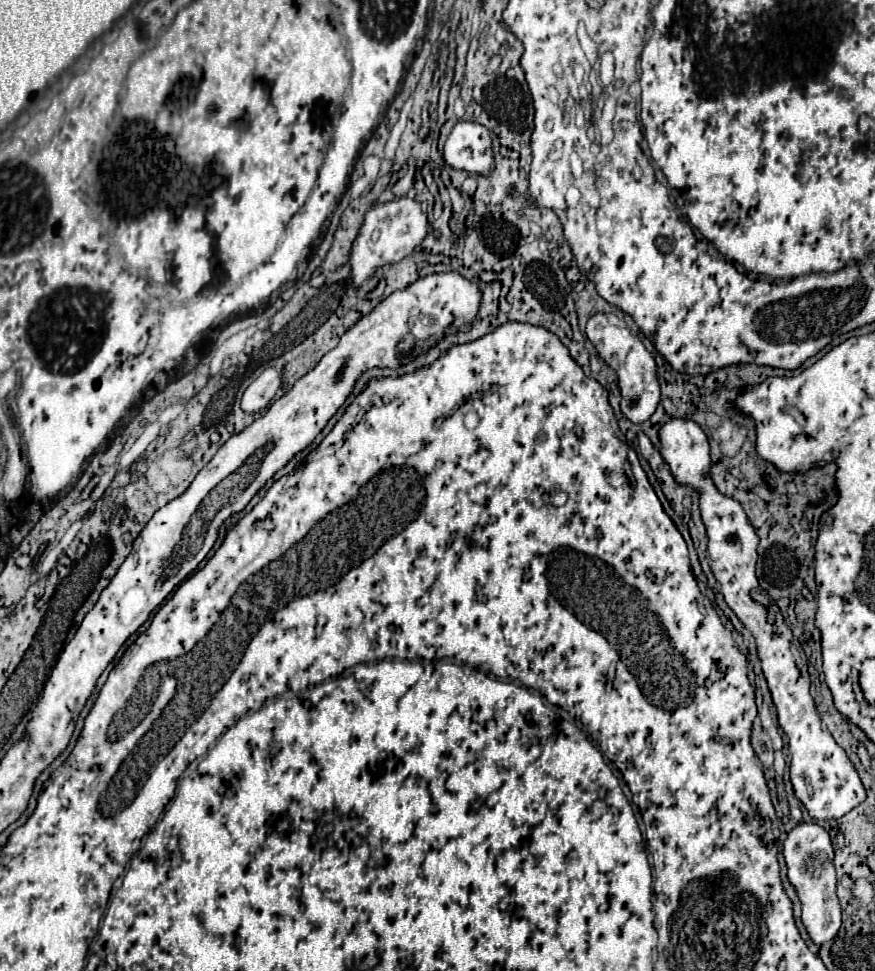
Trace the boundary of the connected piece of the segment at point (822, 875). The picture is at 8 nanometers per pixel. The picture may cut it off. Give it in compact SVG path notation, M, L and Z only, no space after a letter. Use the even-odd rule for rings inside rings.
M800 823L796 825L786 841L784 841L784 859L788 865L788 881L794 885L800 901L802 901L802 923L808 929L812 939L812 895L836 895L836 871L832 865L834 849L828 833L816 823Z

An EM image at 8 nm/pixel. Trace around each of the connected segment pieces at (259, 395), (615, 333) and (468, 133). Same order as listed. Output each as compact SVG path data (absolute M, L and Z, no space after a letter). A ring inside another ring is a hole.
M264 369L258 379L250 383L250 387L242 395L242 411L248 415L254 415L270 405L270 399L280 389L280 373L276 369Z
M602 313L592 315L588 319L586 337L592 341L592 345L600 353L600 357L618 373L618 387L622 393L620 409L622 409L624 417L632 423L644 423L646 419L650 419L660 401L660 387L658 387L658 379L656 379L654 357L646 351L642 341L638 337L634 337L626 327L612 325L608 321L608 317Z
M458 122L444 145L444 161L454 169L488 175L488 163L494 161L491 132L475 122Z

